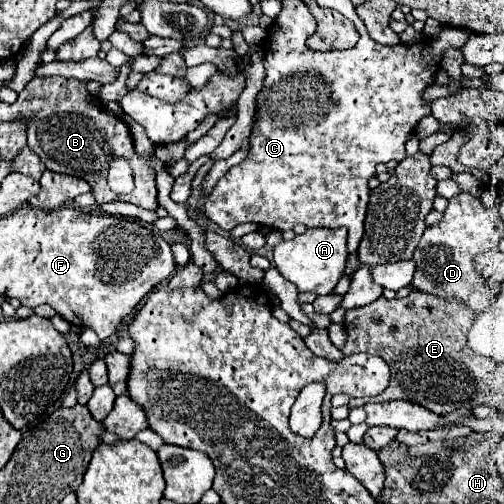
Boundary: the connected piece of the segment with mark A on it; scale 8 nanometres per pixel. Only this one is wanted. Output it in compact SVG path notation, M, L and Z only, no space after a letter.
M307 228L303 234L295 236L289 242L281 242L273 248L273 260L281 276L291 280L299 292L315 292L315 294L331 294L337 280L343 276L345 260L347 260L347 230L345 228Z

